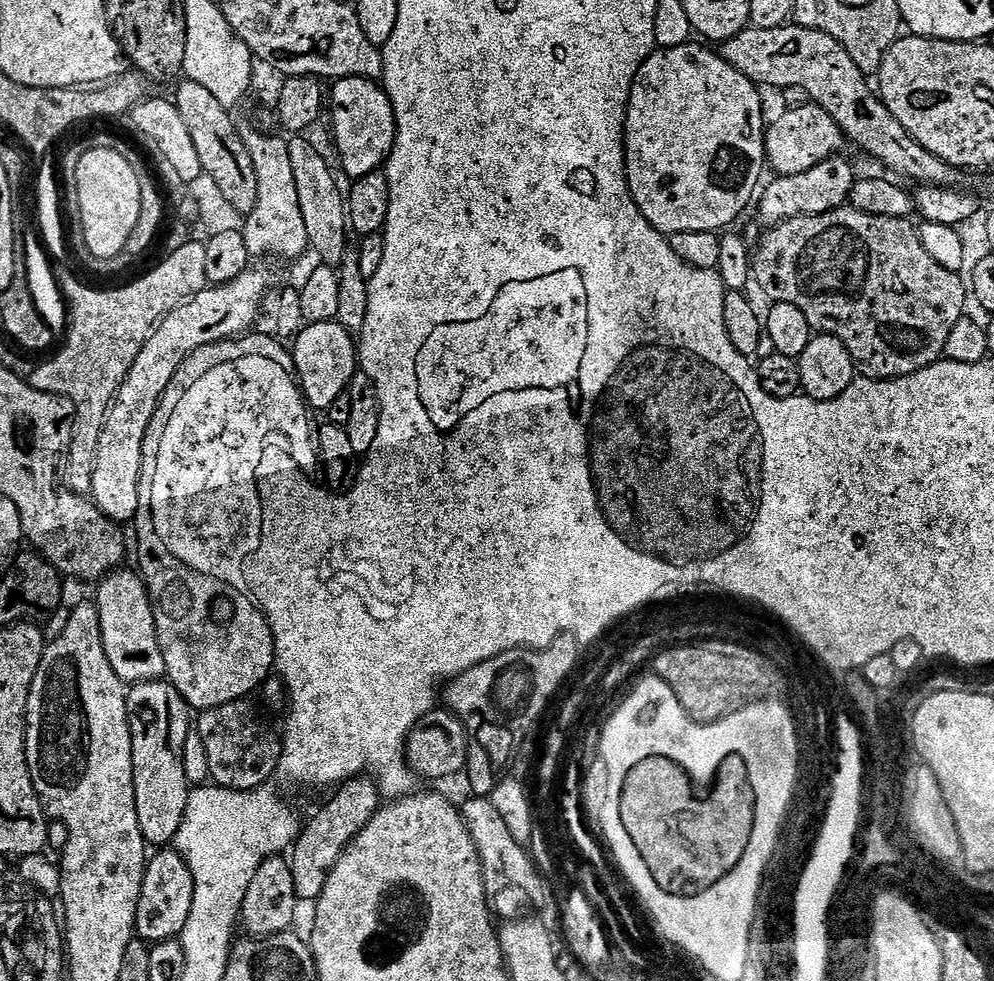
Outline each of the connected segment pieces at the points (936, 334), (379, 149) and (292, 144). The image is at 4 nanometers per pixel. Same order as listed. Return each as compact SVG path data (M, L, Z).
M851 206L838 208L835 212L818 214L817 216L799 216L784 220L769 231L772 233L761 242L760 253L758 251L755 253L755 283L760 283L760 288L769 296L769 301L789 303L802 310L810 328L817 333L840 339L845 344L846 350L849 351L852 363L855 365L855 371L861 377L870 380L893 380L899 376L909 376L936 363L945 355L944 347L947 344L947 339L950 338L950 332L954 329L955 324L966 316L964 303L970 300L970 292L966 287L965 277L961 273L951 272L936 264L934 258L926 252L926 247L922 244L919 227L915 223L912 225L912 222L908 218L882 218L874 214L866 214Z
M357 76L337 80L331 88L332 134L336 138L336 152L340 155L345 174L358 181L366 174L381 171L396 144L396 119L390 98L377 81Z
M308 138L288 140L290 167L294 169L294 186L298 186L298 206L302 206L302 219L306 221L309 249L320 255L321 265L339 266L350 248L350 225L346 211L346 196L340 193L340 184L328 165L328 160L311 144Z

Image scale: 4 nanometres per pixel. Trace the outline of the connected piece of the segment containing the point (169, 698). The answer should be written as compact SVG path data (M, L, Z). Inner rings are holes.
M151 680L145 684L133 684L127 689L128 693L128 725L130 726L130 738L132 739L132 773L134 774L134 802L138 810L138 826L144 835L145 845L160 844L156 846L168 846L173 843L178 834L178 826L182 826L182 814L186 814L186 802L190 791L188 784L188 772L184 769L184 747L188 744L188 735L194 732L194 712L188 707L188 703L178 694L178 690L173 684L164 680Z

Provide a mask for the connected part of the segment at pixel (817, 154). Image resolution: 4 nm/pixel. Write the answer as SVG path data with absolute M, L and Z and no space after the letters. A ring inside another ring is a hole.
M804 102L801 108L792 108L784 112L776 121L769 123L764 137L764 154L769 169L773 168L776 176L789 176L790 174L802 174L814 166L818 166L823 160L831 160L839 157L846 144L846 133L839 128L826 114L824 108L811 102Z

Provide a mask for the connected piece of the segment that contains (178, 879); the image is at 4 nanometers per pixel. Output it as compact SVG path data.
M166 848L147 861L144 869L142 894L136 912L137 937L145 943L160 943L173 940L186 926L193 905L194 882L189 867L175 849Z

